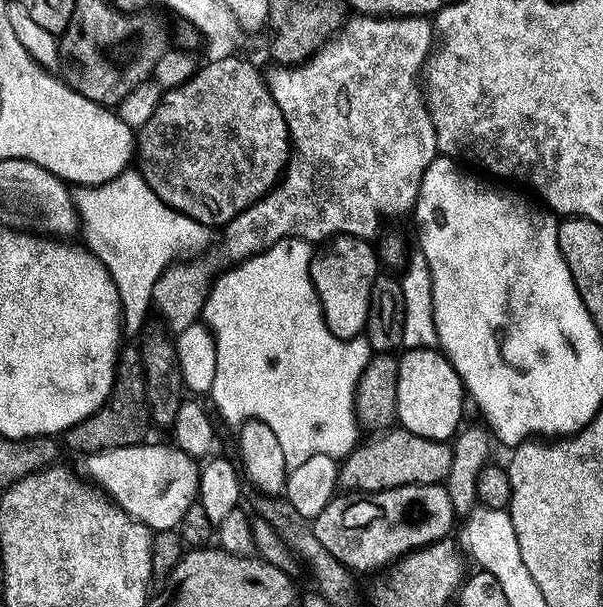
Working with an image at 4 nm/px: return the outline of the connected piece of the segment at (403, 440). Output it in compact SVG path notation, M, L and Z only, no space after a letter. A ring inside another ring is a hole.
M392 426L371 436L372 440L364 439L356 443L342 463L339 464L339 488L357 492L380 492L397 486L410 484L443 484L453 463L453 448L448 441L421 438L401 426Z

